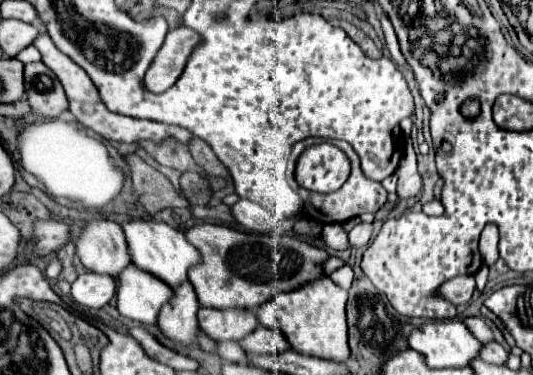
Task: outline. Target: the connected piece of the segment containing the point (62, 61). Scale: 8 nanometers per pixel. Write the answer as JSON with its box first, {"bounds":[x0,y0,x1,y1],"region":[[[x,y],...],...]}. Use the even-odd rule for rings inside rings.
{"bounds":[34,33,194,147],"region":[[[42,33],[40,39],[36,39],[34,47],[42,53],[42,61],[56,73],[56,77],[60,79],[68,101],[70,101],[70,111],[76,117],[76,121],[92,131],[96,131],[100,137],[110,139],[110,141],[118,141],[118,143],[134,143],[134,141],[142,141],[142,139],[152,139],[154,143],[162,143],[166,139],[176,139],[180,145],[188,147],[190,141],[194,139],[194,135],[182,127],[176,125],[166,125],[166,123],[158,123],[158,121],[146,121],[146,119],[134,119],[134,117],[124,117],[118,113],[112,113],[104,107],[100,93],[96,89],[96,85],[92,83],[92,79],[88,79],[88,75],[82,71],[82,67],[78,67],[76,63],[72,63],[72,59],[68,59],[62,51],[56,49],[56,45],[52,43],[52,39],[48,39],[48,33]]]}

